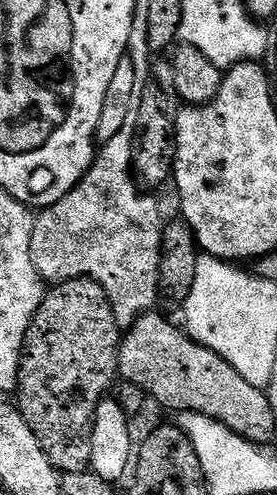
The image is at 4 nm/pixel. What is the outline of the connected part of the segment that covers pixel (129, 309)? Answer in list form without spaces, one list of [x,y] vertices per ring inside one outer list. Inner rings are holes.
[[[129,127],[120,130],[116,138],[105,141],[97,149],[94,162],[82,181],[67,196],[52,206],[41,209],[35,215],[32,230],[32,262],[43,281],[51,285],[63,284],[65,280],[88,278],[95,280],[110,299],[119,329],[131,328],[145,312],[155,311],[154,304],[160,300],[161,236],[164,227],[162,212],[140,187],[135,176],[133,142],[135,133]]]

